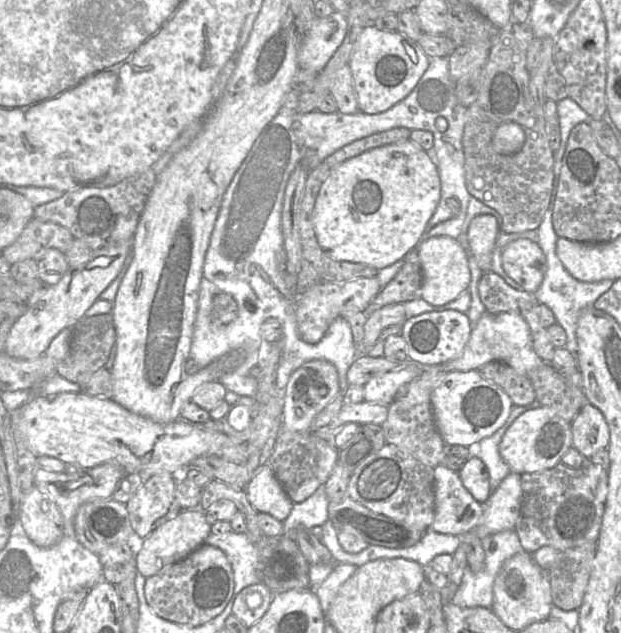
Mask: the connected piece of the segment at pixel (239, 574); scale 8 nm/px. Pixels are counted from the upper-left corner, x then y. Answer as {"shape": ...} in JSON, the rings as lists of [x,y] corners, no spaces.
{"shape":[[[246,533],[209,534],[204,543],[221,549],[230,562],[234,579],[232,595],[236,596],[245,587],[261,582],[264,562]]]}

